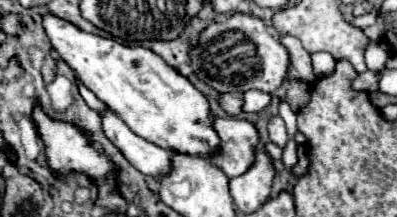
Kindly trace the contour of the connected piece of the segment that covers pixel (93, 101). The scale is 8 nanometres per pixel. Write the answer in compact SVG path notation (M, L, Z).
M78 82L78 90L80 90L82 98L86 100L86 104L88 104L92 110L96 110L98 114L106 112L106 104L104 104L102 100L98 100L98 98L96 98L96 96L94 96L94 94L92 94L92 92L90 92L90 90L84 86L84 84L80 84L80 82Z

